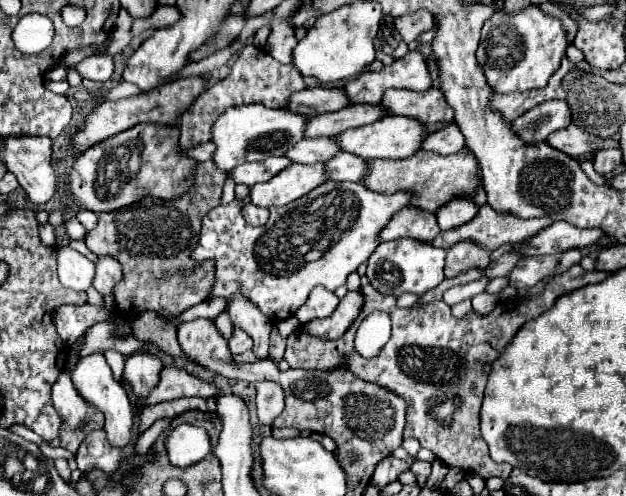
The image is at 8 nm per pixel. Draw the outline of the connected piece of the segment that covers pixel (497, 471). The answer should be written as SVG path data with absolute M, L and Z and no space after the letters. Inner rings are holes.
M579 264L571 266L567 272L557 274L547 288L531 298L531 300L519 300L519 302L501 302L497 308L481 316L475 310L469 312L465 318L455 318L451 314L451 308L439 300L431 304L421 304L413 308L399 308L397 296L383 296L371 286L363 286L365 294L365 306L359 314L359 318L353 322L353 328L349 328L343 336L343 340L319 340L311 336L303 326L293 330L287 336L287 350L285 360L291 362L291 368L319 368L319 370L331 370L341 364L343 356L347 358L347 364L355 376L361 380L379 384L387 390L397 392L407 400L411 406L411 416L407 416L405 436L413 436L421 442L423 448L431 450L441 462L447 466L463 468L465 472L475 472L483 476L485 480L491 476L501 476L503 480L509 478L511 466L509 464L497 464L489 458L489 448L481 440L479 434L479 410L483 402L483 390L487 382L487 374L483 372L483 364L493 362L499 352L505 348L505 344L511 342L515 332L529 320L543 314L551 304L565 292L571 292L575 288L583 288L587 284L601 282L607 278L609 272L585 272ZM377 308L391 308L391 338L385 344L385 348L379 352L379 356L367 360L355 352L353 340L355 332L371 312ZM459 396L461 406L455 412L455 422L451 428L441 428L427 412L429 406L435 406L439 402L445 402L447 398Z

